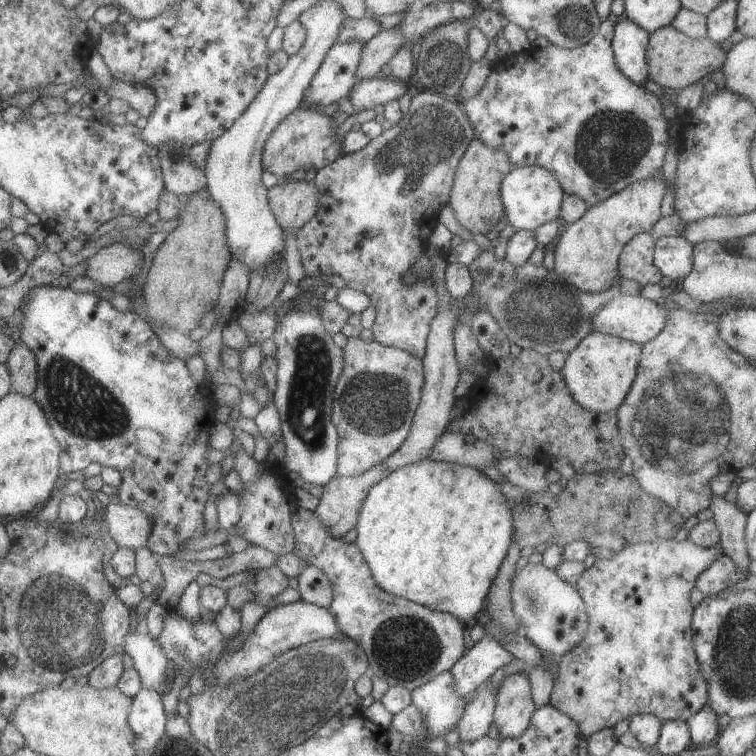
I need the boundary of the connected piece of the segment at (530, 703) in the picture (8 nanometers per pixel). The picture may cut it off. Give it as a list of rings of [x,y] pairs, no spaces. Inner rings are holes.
[[[522,672],[505,676],[500,683],[494,721],[505,737],[521,735],[536,710],[529,675]]]

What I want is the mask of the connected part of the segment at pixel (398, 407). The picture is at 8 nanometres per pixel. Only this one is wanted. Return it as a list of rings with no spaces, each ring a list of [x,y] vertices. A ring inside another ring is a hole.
[[[352,336],[345,351],[347,365],[337,386],[333,419],[341,436],[339,475],[355,477],[404,446],[414,426],[425,376],[423,359],[406,349]]]

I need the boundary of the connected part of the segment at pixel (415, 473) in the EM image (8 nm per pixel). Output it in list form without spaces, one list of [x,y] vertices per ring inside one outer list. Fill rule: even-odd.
[[[430,458],[406,465],[370,491],[356,540],[379,583],[392,594],[473,623],[513,541],[514,515],[501,486],[484,471]]]

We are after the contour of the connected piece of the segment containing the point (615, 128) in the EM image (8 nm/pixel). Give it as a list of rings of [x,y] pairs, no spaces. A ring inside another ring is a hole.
[[[606,19],[601,22],[595,37],[584,46],[565,49],[556,45],[549,45],[544,50],[532,47],[521,53],[510,52],[505,58],[498,60],[493,65],[482,90],[474,98],[466,99],[461,104],[466,114],[469,115],[470,122],[473,123],[477,133],[476,138],[489,147],[505,151],[510,162],[513,162],[518,167],[538,165],[554,173],[565,194],[582,198],[590,207],[624,190],[626,186],[633,182],[664,177],[663,164],[665,154],[669,142],[672,140],[668,134],[668,129],[671,127],[670,120],[664,115],[664,105],[658,99],[658,95],[653,94],[645,86],[632,82],[618,68],[613,53],[613,34],[614,24]]]

